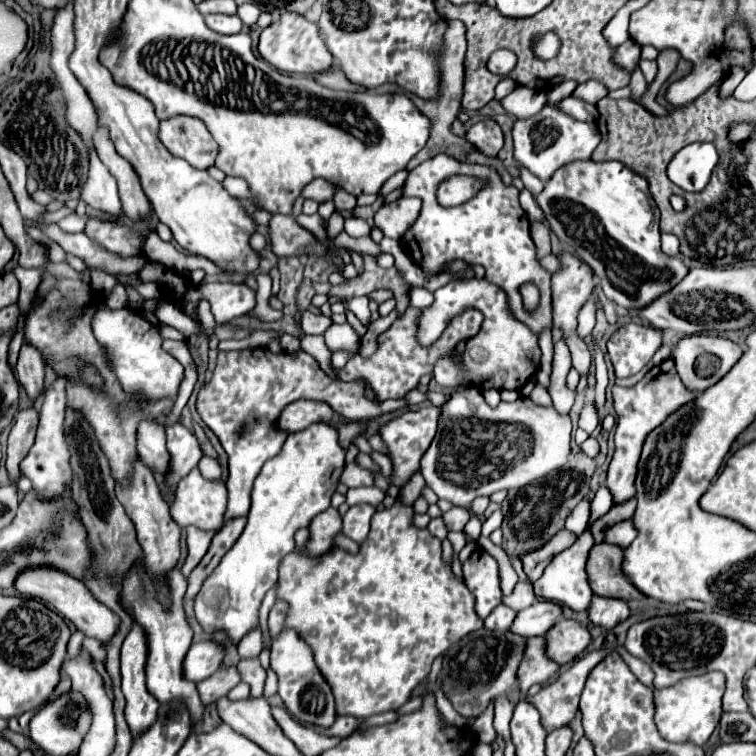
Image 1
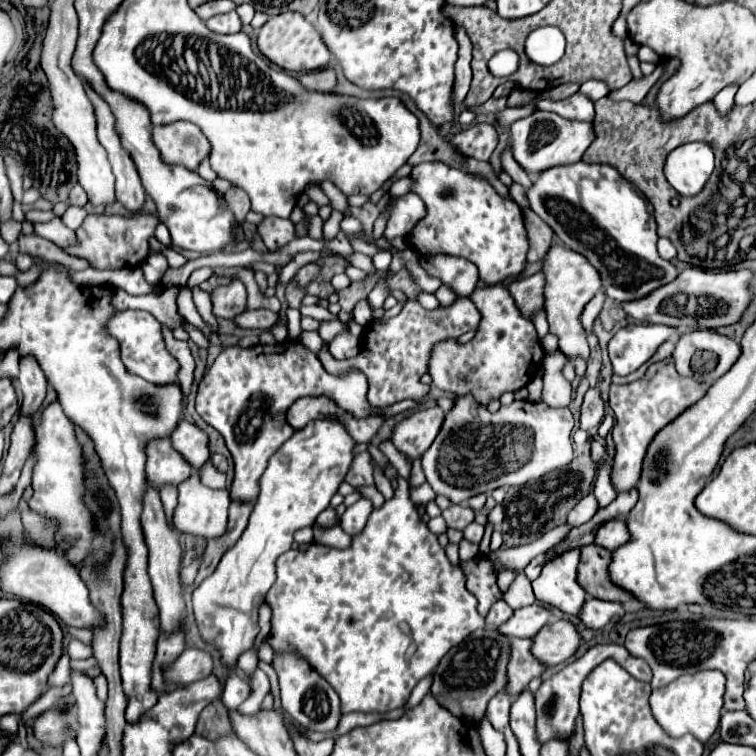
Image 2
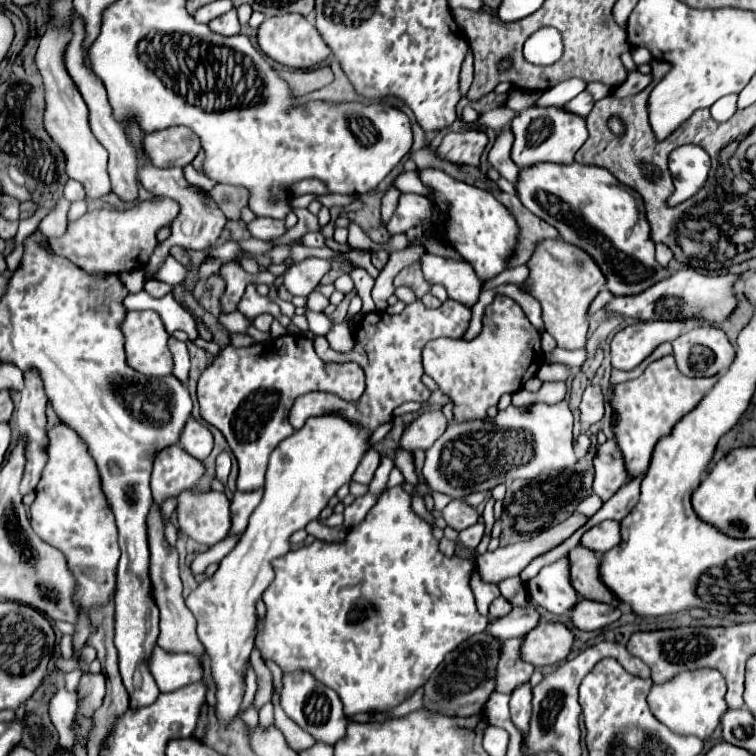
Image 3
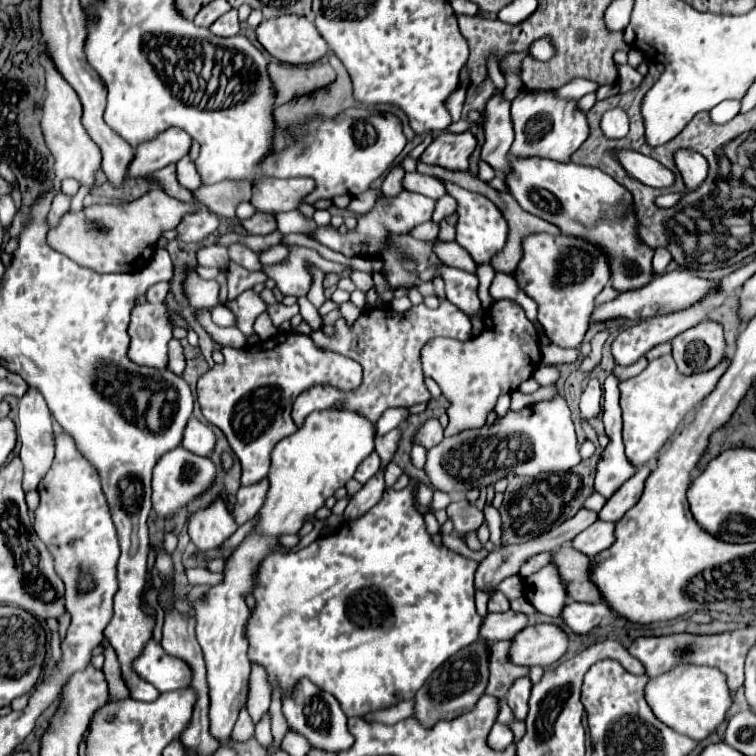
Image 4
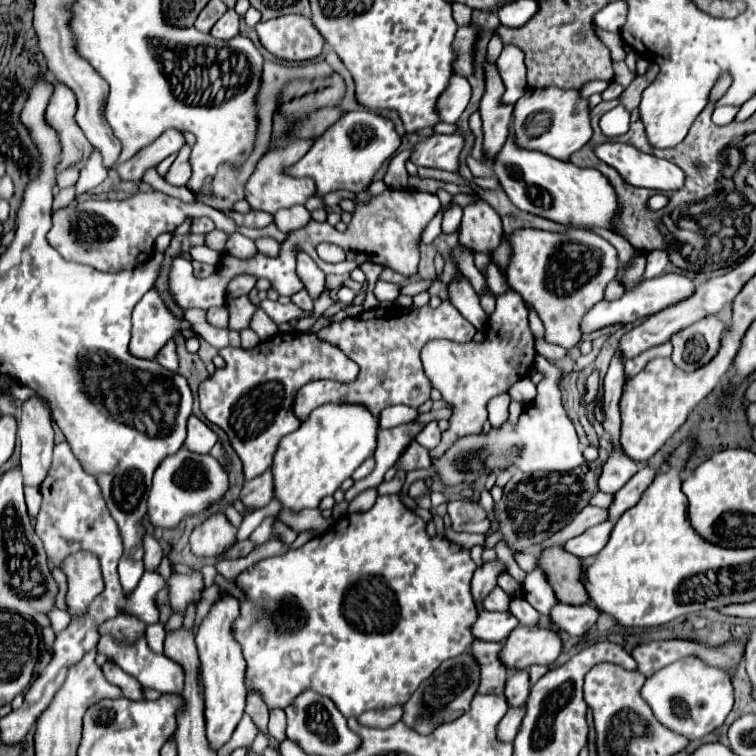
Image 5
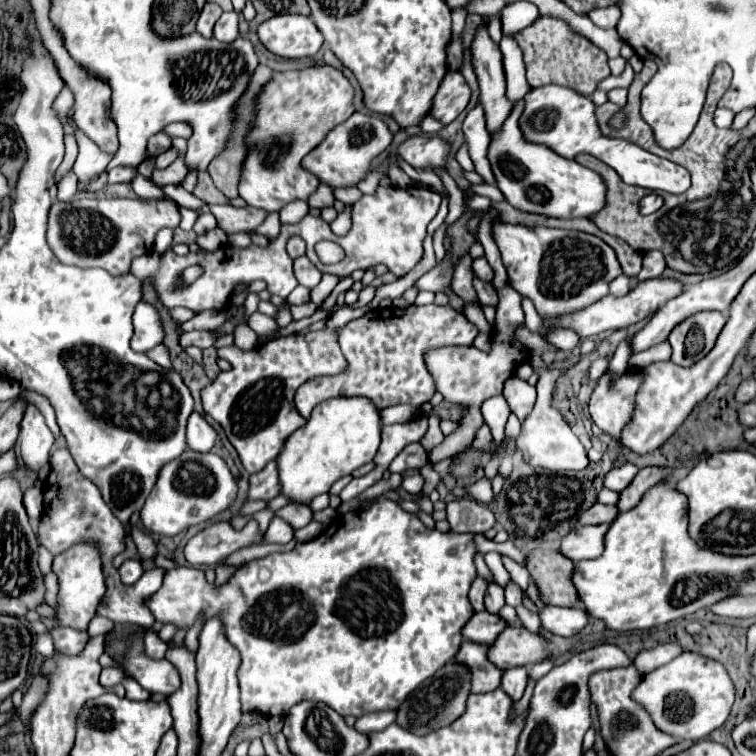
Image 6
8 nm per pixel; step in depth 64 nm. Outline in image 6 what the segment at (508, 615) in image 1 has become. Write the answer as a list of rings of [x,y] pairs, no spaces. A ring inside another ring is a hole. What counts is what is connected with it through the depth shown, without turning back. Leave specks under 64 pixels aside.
[[[490,584],[488,586],[488,592],[486,592],[486,598],[484,598],[484,606],[488,612],[498,612],[502,606],[504,606],[504,588],[498,586],[498,584]]]

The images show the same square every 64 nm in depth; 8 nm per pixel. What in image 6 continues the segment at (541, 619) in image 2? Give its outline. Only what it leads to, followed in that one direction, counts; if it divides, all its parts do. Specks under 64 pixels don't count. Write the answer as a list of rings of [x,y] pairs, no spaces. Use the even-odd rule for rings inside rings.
[[[482,610],[482,612],[476,612],[474,618],[470,618],[470,622],[464,626],[464,638],[472,642],[488,644],[488,642],[494,642],[506,630],[506,626],[508,624],[498,614]]]

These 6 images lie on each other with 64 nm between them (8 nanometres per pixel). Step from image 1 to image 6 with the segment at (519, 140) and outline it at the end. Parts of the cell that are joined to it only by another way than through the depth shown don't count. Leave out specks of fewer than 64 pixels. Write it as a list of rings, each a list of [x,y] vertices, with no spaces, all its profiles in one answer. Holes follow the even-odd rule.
[[[552,84],[542,86],[542,88],[532,88],[524,96],[520,130],[528,142],[542,144],[546,148],[550,146],[550,150],[562,158],[572,160],[580,152],[592,154],[616,170],[626,184],[642,186],[642,188],[656,190],[656,192],[662,190],[662,192],[670,192],[670,194],[682,194],[690,188],[690,174],[682,166],[678,166],[666,158],[654,156],[628,140],[604,138],[596,126],[594,110],[596,110],[596,106],[592,104],[592,100],[588,96],[572,92],[570,88],[552,86]]]

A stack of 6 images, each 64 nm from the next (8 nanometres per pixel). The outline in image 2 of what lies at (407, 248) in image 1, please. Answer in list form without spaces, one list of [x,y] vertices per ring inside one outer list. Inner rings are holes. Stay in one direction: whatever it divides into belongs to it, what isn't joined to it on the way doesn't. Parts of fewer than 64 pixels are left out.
[[[444,162],[418,164],[412,168],[410,178],[414,182],[412,192],[416,192],[426,204],[426,216],[406,238],[420,258],[462,256],[478,266],[480,278],[486,284],[500,284],[510,278],[512,282],[506,288],[524,318],[532,320],[534,314],[544,310],[544,274],[538,272],[530,278],[520,278],[528,264],[526,254],[530,244],[522,210],[512,198],[500,196],[486,176],[464,172]],[[444,188],[454,190],[450,198],[442,196]]]

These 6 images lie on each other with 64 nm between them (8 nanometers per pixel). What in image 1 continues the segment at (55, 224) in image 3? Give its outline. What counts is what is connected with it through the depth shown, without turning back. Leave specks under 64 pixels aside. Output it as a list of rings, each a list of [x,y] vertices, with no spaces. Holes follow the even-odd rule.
[[[58,226],[40,228],[48,238],[58,242],[66,252],[82,258],[90,270],[102,270],[106,274],[134,274],[142,268],[142,254],[122,256],[118,252],[110,252],[100,242],[92,240],[84,232],[80,234],[64,234]]]

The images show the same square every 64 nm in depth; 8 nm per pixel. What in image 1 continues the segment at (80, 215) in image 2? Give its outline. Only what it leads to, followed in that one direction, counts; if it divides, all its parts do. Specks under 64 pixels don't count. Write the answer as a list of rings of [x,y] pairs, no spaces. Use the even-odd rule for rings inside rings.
[[[72,214],[68,218],[62,218],[58,222],[60,230],[66,230],[66,234],[76,234],[76,232],[82,232],[84,230],[84,224],[86,224],[86,218],[80,218],[78,214]]]

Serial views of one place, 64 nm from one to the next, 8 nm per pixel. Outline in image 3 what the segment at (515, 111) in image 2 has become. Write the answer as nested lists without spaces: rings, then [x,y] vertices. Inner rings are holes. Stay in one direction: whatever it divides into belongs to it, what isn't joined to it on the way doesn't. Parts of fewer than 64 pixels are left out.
[[[570,78],[560,82],[558,86],[542,92],[542,96],[538,98],[537,106],[560,106],[566,104],[568,100],[572,100],[574,96],[578,96],[582,90],[586,88],[586,82],[580,78]],[[504,106],[481,114],[477,124],[480,127],[501,131],[510,125],[516,115],[517,113]]]

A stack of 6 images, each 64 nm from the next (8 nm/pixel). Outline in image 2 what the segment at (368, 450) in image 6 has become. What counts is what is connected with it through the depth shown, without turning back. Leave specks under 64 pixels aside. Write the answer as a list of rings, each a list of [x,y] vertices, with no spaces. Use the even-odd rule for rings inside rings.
[[[314,420],[294,432],[268,460],[244,534],[222,556],[214,574],[194,590],[192,604],[200,634],[220,650],[222,663],[228,668],[222,694],[226,708],[238,708],[250,694],[250,687],[236,676],[235,669],[240,655],[253,646],[260,632],[258,608],[276,580],[276,558],[292,548],[296,530],[312,526],[316,516],[330,506],[330,498],[338,492],[352,464],[352,448],[354,440],[334,420]]]

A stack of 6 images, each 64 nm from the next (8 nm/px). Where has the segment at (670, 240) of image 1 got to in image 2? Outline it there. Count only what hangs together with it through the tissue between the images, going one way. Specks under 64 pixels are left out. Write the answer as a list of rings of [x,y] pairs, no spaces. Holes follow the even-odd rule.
[[[660,238],[658,240],[658,254],[666,260],[672,260],[672,258],[676,258],[676,248],[668,238]]]

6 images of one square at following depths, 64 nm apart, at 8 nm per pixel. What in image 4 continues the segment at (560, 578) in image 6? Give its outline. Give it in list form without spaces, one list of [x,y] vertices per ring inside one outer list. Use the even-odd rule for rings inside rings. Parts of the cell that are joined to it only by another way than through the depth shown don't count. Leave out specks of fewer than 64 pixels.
[[[562,546],[556,554],[554,554],[554,564],[560,568],[562,578],[566,580],[566,590],[570,590],[570,598],[578,600],[578,602],[588,602],[588,604],[596,604],[602,602],[602,594],[598,590],[598,586],[592,582],[592,558],[582,554],[580,550],[572,548],[572,546]]]

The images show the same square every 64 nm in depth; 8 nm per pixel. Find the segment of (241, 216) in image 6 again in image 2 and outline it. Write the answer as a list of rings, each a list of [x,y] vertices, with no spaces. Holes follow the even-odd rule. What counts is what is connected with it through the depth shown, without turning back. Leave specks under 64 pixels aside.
[[[278,216],[264,218],[262,224],[258,226],[258,232],[270,252],[276,252],[278,248],[282,248],[288,242],[292,242],[294,238],[298,238],[294,222],[286,220],[286,218],[278,218]]]

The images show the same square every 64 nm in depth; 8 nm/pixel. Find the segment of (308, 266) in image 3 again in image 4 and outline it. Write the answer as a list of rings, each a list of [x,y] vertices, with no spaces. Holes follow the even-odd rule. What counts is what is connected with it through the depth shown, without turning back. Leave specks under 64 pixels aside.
[[[292,246],[292,252],[286,264],[264,266],[264,272],[276,282],[276,286],[284,296],[300,297],[309,292],[308,276],[303,274],[308,273],[306,264],[312,264],[322,272],[342,272],[346,268],[342,264],[322,264],[322,258],[316,250]]]

